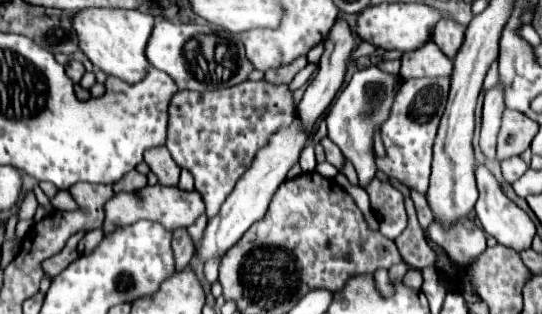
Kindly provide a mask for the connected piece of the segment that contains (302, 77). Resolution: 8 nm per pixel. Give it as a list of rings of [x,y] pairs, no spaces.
[[[308,64],[308,66],[304,68],[304,70],[300,70],[300,72],[296,74],[296,78],[294,78],[294,80],[292,80],[290,84],[288,84],[288,86],[290,86],[290,92],[294,92],[294,90],[298,90],[300,86],[304,86],[304,84],[308,82],[308,78],[310,78],[310,74],[314,72],[314,68],[316,68],[316,66],[312,66],[312,64]]]

